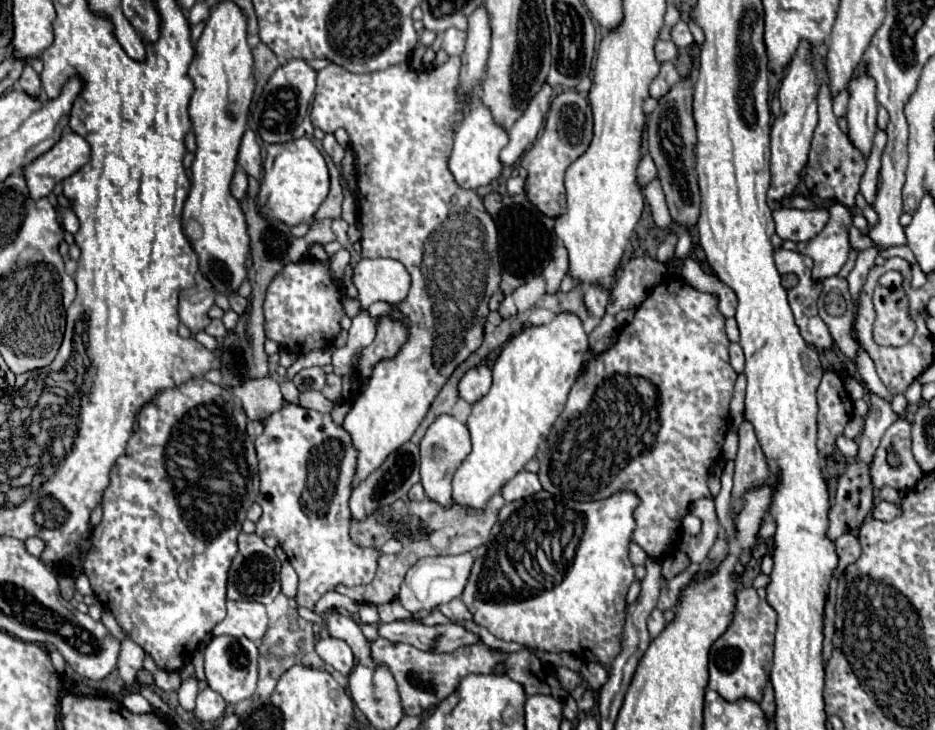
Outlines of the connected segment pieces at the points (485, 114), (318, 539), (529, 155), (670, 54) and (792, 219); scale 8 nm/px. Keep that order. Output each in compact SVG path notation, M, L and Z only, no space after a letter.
M484 104L472 108L470 114L460 122L460 126L454 132L454 150L452 150L448 166L456 182L462 188L480 188L496 180L504 170L500 152L506 144L508 144L508 132L492 120L492 112L488 112Z
M286 404L280 412L274 412L266 424L262 436L256 438L258 444L258 472L260 472L260 492L256 502L262 508L262 516L256 522L258 536L274 536L280 542L280 548L288 556L294 566L300 586L296 594L298 606L310 608L316 600L334 590L338 584L358 586L370 584L376 576L376 560L382 554L400 552L402 544L398 540L388 540L380 548L364 548L350 540L350 508L348 498L352 490L352 476L356 474L356 448L352 448L352 438L338 426L330 414L322 414L316 410L306 410L298 404Z
M574 90L562 92L552 100L544 132L532 144L530 150L524 152L520 164L528 172L528 200L546 216L558 218L566 212L566 190L564 190L564 170L586 152L592 140L592 112L590 104L584 96Z
M658 40L656 42L656 58L658 62L674 62L678 58L678 46L672 40Z
M778 208L772 210L772 218L776 224L776 232L782 240L804 242L812 240L828 222L828 210L794 210L794 208Z

